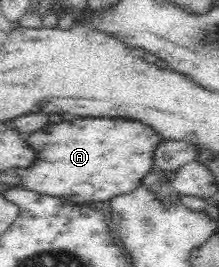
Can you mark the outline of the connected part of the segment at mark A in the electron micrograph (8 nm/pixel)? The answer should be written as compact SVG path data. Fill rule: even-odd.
M78 117L30 133L26 143L38 155L36 165L30 165L28 169L17 168L16 174L21 187L42 195L64 197L68 201L71 197L71 202L79 204L106 201L130 193L142 183L145 175L154 169L152 153L160 140L158 133L152 133L152 129L140 121Z

